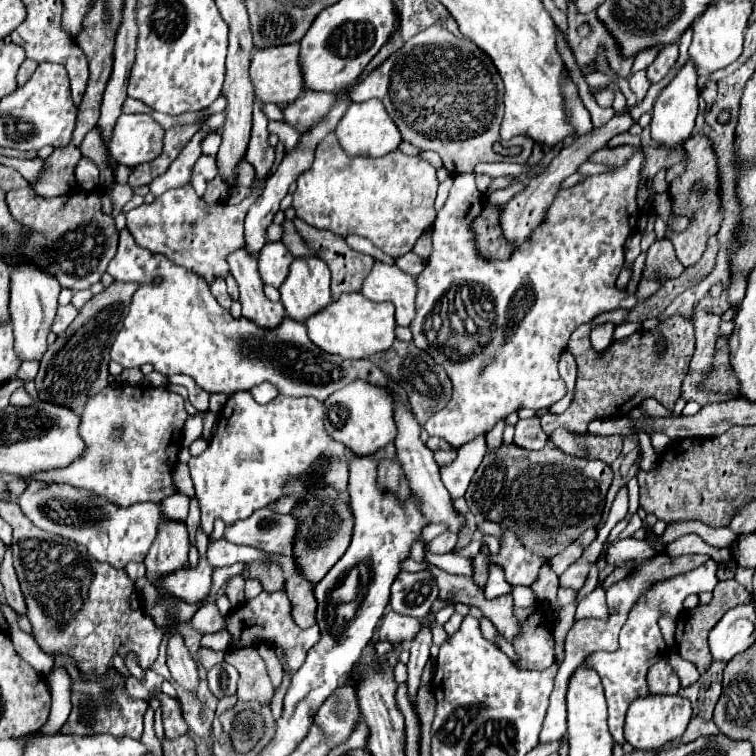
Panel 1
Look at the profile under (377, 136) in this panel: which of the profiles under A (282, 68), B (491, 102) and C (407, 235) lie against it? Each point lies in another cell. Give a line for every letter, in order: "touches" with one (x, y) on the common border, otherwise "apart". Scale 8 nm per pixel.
A: apart
B: touches (386, 112)
C: touches (359, 155)

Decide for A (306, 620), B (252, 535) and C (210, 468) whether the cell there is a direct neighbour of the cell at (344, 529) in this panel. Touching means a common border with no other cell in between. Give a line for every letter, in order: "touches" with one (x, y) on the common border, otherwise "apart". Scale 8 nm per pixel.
A: touches (305, 578)
B: touches (297, 532)
C: touches (322, 485)

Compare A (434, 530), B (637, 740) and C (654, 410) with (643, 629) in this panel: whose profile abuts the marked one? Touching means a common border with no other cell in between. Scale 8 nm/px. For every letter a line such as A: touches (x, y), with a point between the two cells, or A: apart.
A: apart
B: touches (626, 713)
C: apart

